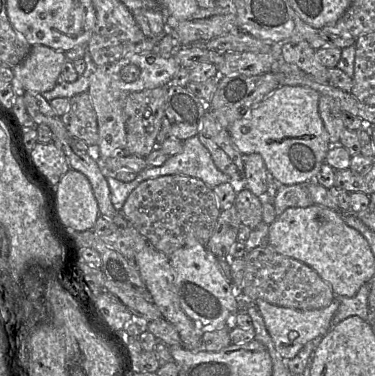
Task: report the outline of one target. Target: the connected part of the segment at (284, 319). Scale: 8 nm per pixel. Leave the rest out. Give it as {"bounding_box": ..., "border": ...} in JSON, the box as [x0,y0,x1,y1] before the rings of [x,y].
{"bounding_box":[254,296,338,360],"border":[[[337,296],[329,306],[313,310],[277,306],[260,299],[255,300],[254,304],[263,317],[266,329],[274,342],[276,350],[285,360],[294,358],[307,342],[323,338],[331,329],[332,319],[338,309]]]}

